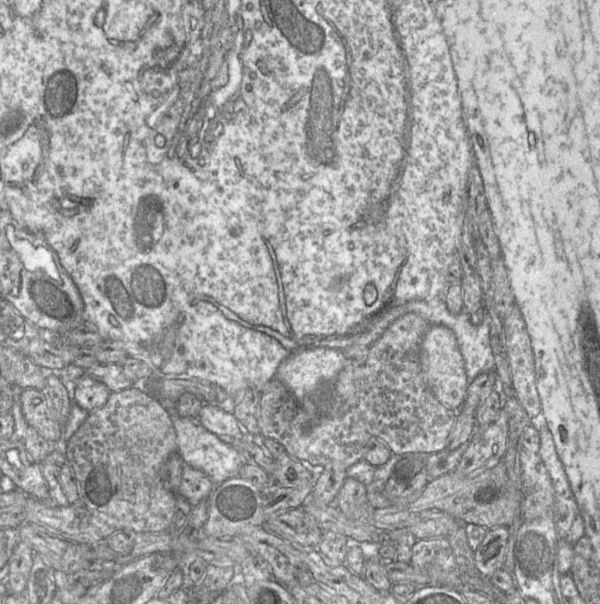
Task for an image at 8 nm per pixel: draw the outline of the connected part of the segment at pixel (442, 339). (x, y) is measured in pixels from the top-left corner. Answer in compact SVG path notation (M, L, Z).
M429 325L421 342L420 364L425 383L431 393L446 408L459 411L465 400L469 383L464 359L451 329L443 325Z

